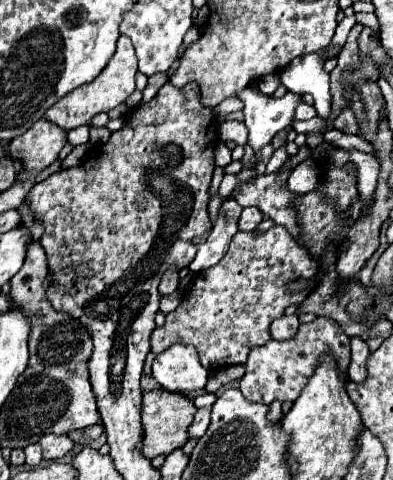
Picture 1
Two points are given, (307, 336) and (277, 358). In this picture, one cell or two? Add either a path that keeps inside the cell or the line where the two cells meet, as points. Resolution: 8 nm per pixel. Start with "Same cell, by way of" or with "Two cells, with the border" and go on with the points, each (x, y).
Same cell, by way of (294, 351)

